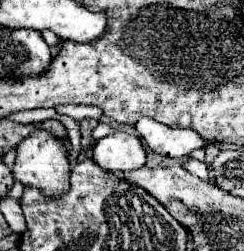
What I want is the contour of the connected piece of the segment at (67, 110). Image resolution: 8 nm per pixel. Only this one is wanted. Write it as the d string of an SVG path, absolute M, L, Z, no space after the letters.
M58 105L56 111L64 113L64 115L70 115L74 119L84 119L84 117L100 119L102 117L102 109L94 107L94 105Z

